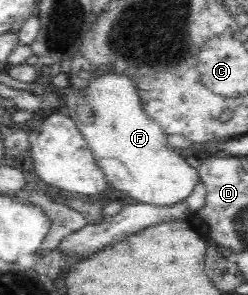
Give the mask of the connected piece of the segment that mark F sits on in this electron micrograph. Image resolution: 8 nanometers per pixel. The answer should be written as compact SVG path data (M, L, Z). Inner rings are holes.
M107 71L91 80L85 88L73 88L69 85L61 89L61 93L65 95L67 116L85 138L97 166L116 195L129 197L128 202L166 207L183 202L191 194L197 179L200 179L197 168L189 166L180 155L180 151L167 143L167 136L161 127L146 115L137 84L128 76Z

